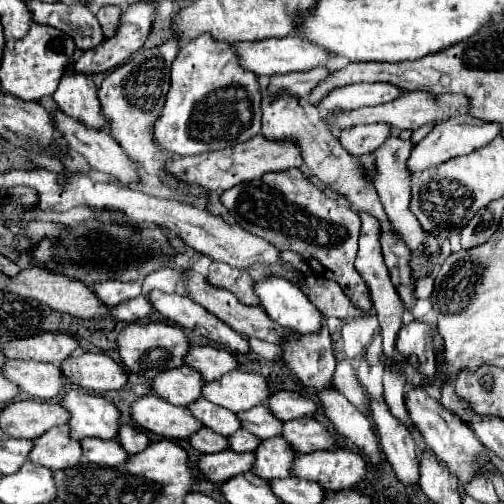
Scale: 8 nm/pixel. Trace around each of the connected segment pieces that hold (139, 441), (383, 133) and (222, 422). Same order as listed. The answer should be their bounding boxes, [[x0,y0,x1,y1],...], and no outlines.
[[116,425,150,455],[340,123,392,157],[186,399,240,435]]

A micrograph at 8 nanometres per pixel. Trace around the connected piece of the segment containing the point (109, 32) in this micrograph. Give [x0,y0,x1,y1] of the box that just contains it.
[96,7,122,39]

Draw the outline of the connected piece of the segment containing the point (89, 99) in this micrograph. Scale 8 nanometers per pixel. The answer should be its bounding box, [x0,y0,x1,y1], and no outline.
[54,69,110,129]

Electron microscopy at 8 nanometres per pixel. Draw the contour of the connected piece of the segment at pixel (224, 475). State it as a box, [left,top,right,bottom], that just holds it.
[196,451,254,483]

